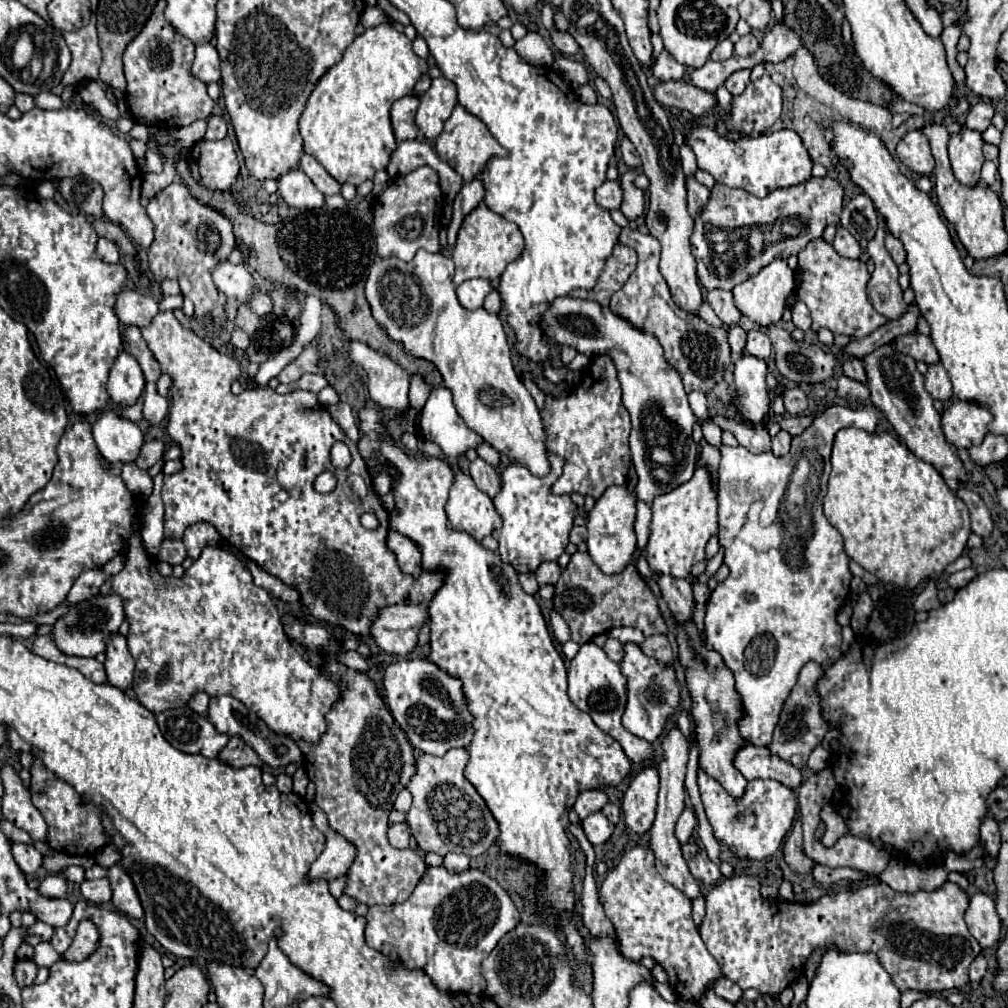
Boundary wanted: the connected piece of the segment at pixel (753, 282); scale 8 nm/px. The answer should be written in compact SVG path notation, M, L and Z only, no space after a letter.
M773 260L771 264L767 264L767 268L761 268L759 274L755 274L749 280L745 280L743 284L735 286L733 296L735 296L737 308L741 310L743 316L747 316L749 320L767 328L767 326L777 324L781 320L785 304L787 304L787 296L794 291L794 288L794 271L787 266L785 260Z

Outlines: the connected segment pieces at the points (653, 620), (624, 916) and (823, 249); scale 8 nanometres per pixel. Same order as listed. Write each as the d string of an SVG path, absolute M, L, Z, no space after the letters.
M639 550L633 556L633 562L615 576L603 574L591 560L587 552L575 552L569 560L569 564L563 570L563 576L555 584L555 598L553 608L557 608L571 630L571 640L575 640L579 646L589 642L595 634L607 632L609 628L619 626L631 626L639 628L645 636L653 634L667 634L667 624L659 612L657 598L653 596L647 582L637 572L635 560L639 558Z
M641 846L625 852L621 862L607 874L601 886L601 896L605 914L617 932L621 952L631 960L651 956L665 968L669 986L677 998L699 1002L709 984L721 976L721 970L715 958L707 952L691 920L691 900L661 878L655 870L653 852Z
M819 238L799 252L799 268L801 268L801 284L798 286L797 297L807 304L811 312L813 332L829 328L833 334L863 338L875 332L879 326L887 324L887 318L877 314L877 310L867 298L865 288L869 282L869 272L865 262L839 256L831 244Z

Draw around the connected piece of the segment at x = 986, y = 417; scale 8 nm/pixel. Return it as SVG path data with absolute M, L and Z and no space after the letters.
M955 400L941 420L943 434L949 444L955 448L971 448L983 442L983 436L989 432L987 426L993 420L991 412L979 404Z

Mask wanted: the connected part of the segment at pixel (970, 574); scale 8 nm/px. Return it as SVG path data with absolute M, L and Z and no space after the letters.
M973 566L966 568L965 570L953 573L948 578L948 585L957 590L958 587L963 588L966 586L976 575L976 570Z

